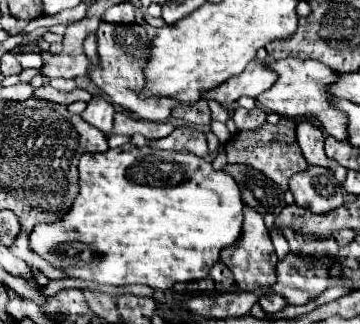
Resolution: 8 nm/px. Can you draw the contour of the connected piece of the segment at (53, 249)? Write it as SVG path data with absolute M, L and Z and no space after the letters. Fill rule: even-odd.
M126 146L126 148L110 148L104 154L84 154L80 158L78 164L78 198L74 198L74 206L66 212L66 218L52 222L52 224L38 224L34 226L34 230L30 232L30 250L34 250L40 258L44 258L46 262L50 262L54 268L64 270L68 276L72 278L84 278L84 280L94 280L100 284L114 284L114 286L124 286L124 284L146 284L154 290L170 290L176 282L194 282L194 280L202 280L208 276L210 268L220 260L220 250L234 244L236 238L240 236L242 230L242 198L240 198L240 190L238 184L234 182L234 178L226 172L218 172L212 168L212 164L204 158L198 158L194 154L188 152L172 152L172 150L152 150L148 146L144 148L134 148L134 146ZM160 156L174 156L174 164L178 164L184 172L184 180L174 184L174 186L140 186L136 184L128 172L130 168L140 162L140 160L164 160Z

